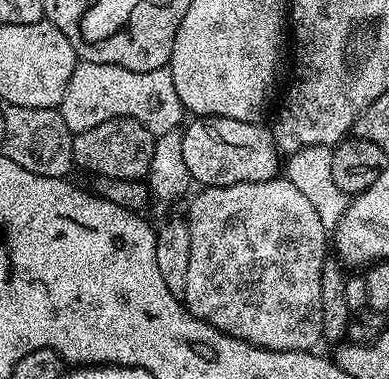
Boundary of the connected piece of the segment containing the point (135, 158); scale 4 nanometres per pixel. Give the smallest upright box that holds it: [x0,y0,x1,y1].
[73,118,156,180]

